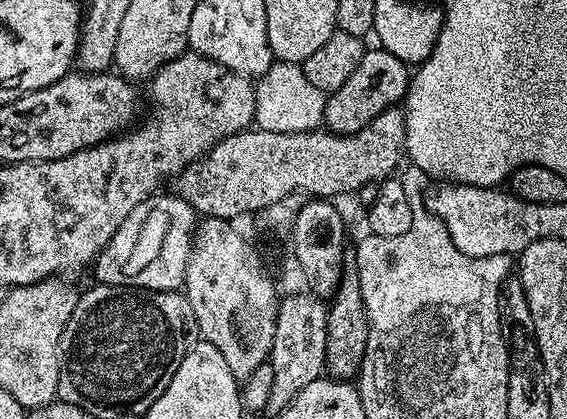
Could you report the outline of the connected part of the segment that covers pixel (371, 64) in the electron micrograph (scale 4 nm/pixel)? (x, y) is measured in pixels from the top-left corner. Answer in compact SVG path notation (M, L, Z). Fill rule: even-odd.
M375 46L372 52L371 49L364 51L361 62L357 62L357 70L349 74L345 86L326 97L322 123L340 136L353 134L373 122L373 118L377 118L387 108L398 105L406 97L408 87L408 65L401 58L386 52L382 46Z

